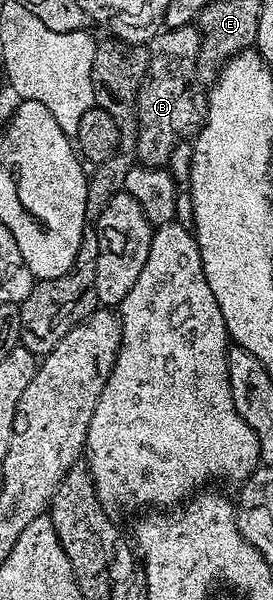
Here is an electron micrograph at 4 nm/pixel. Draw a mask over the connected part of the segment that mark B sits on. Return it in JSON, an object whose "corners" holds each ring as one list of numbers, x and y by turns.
{"corners":[[194,25,166,27,148,44,150,68,138,91,137,104,137,162,143,167,166,167,180,140,198,134,208,106,207,92,196,73,201,44,201,30]]}

